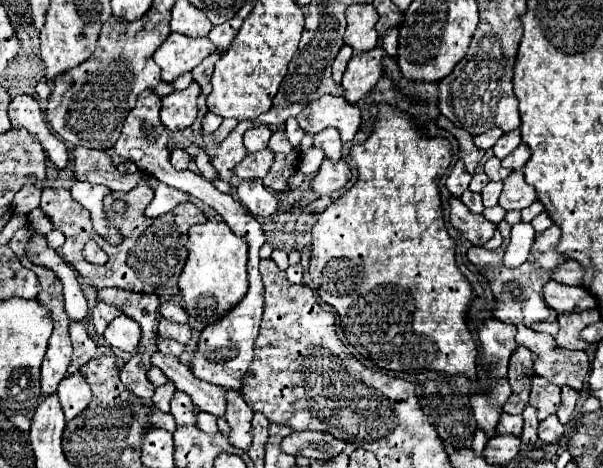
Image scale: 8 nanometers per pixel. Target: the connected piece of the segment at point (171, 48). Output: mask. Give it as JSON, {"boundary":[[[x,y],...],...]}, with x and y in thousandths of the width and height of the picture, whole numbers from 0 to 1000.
{"boundary":[[[285,68],[275,90],[255,111],[259,137],[269,145],[269,171],[289,175],[299,158],[318,154],[342,120],[358,111],[348,81],[312,81]]]}

